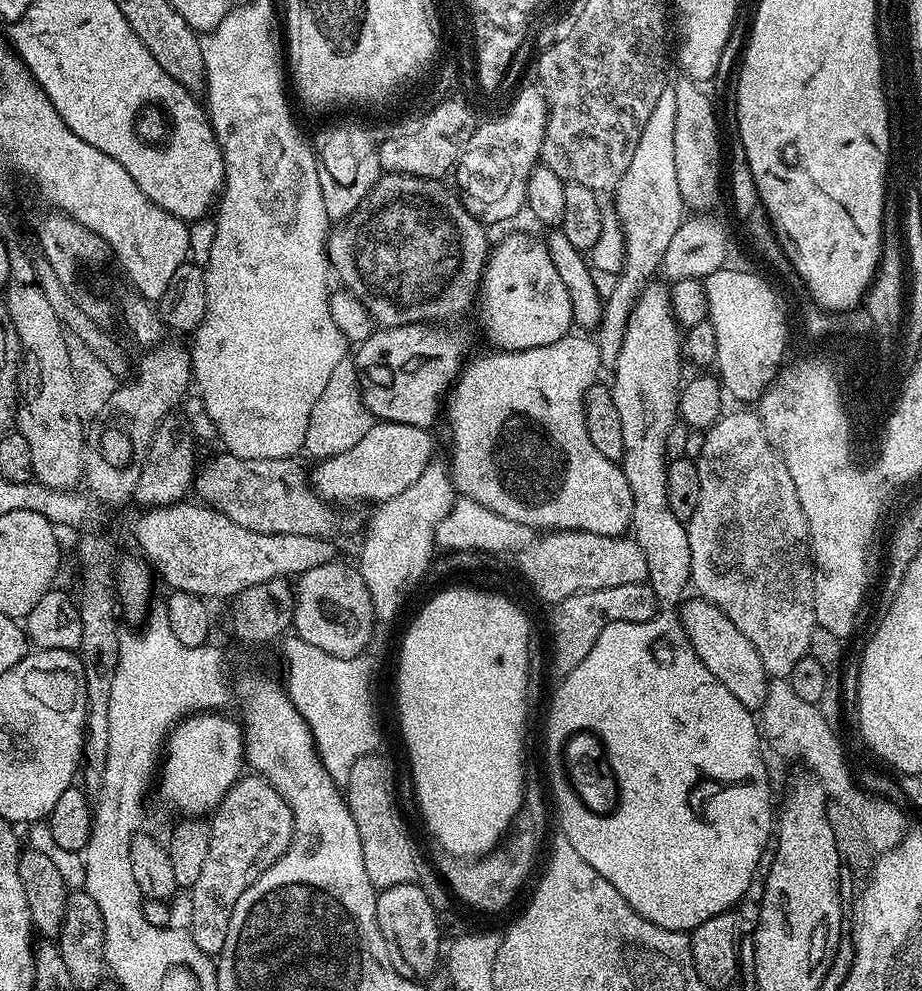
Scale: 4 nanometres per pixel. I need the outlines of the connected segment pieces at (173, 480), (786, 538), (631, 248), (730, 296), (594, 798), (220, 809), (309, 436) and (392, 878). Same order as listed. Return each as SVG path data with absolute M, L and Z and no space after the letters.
M180 414L167 416L158 426L138 478L134 497L135 503L148 508L160 508L164 504L175 504L183 501L190 492L190 485L198 471L196 464L196 440L192 437L192 428L180 417Z
M755 411L721 415L703 435L704 445L694 460L698 482L702 482L702 498L698 498L694 518L686 521L690 538L691 587L697 588L703 599L718 606L718 610L754 642L769 677L786 678L797 662L808 655L810 634L817 628L812 581L814 565L806 514L802 514L794 478L790 478L786 462L766 438L766 430Z
M665 86L662 98L658 98L658 106L654 106L650 118L646 118L642 138L638 138L638 146L634 146L634 158L630 158L626 174L622 174L614 189L614 211L625 240L624 268L615 277L612 293L609 296L607 293L600 326L594 336L600 351L600 367L608 374L616 370L622 338L626 338L626 322L630 322L640 291L659 273L666 250L670 250L678 226L686 219L686 205L678 190L678 170L674 170L675 117L676 89Z
M719 268L705 276L702 283L708 303L707 319L714 326L714 334L718 334L715 367L720 368L718 376L723 391L736 400L759 401L785 359L788 328L784 325L780 304L766 281L740 268Z
M580 728L560 743L560 769L568 792L580 797L582 806L586 806L588 816L596 816L596 820L612 820L620 816L620 808L624 808L624 788L620 788L620 776L616 776L616 764L612 764L612 752L608 752L608 740L604 740L604 732L600 728Z
M251 773L236 780L234 786L227 791L222 802L213 811L210 823L209 853L206 854L205 866L201 871L200 879L190 889L192 925L188 931L194 938L194 944L203 953L218 956L225 946L230 916L239 898L289 848L293 838L293 814L289 804L265 779L256 773Z
M346 356L338 362L334 374L330 374L330 382L326 382L324 397L314 406L310 414L310 426L306 426L306 442L303 451L316 456L317 461L330 458L334 454L342 454L342 450L350 450L350 446L362 442L374 423L372 411L364 405L362 377L355 359Z
M380 754L363 756L354 762L346 785L346 799L350 814L354 814L354 826L358 826L358 838L362 838L362 862L372 885L379 890L417 883L420 860L416 857L416 844L400 817L400 808L396 805L396 784Z

